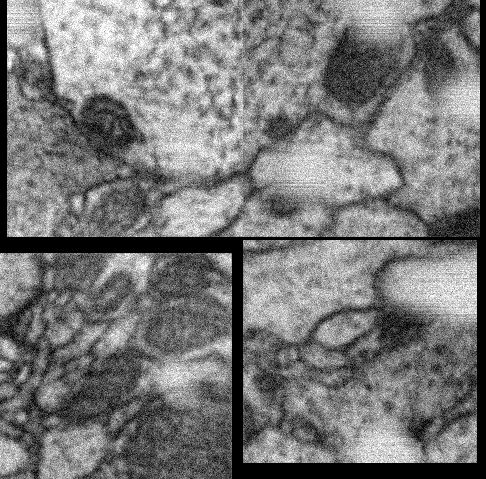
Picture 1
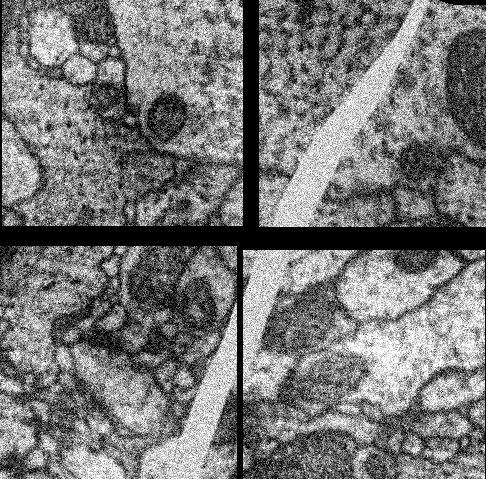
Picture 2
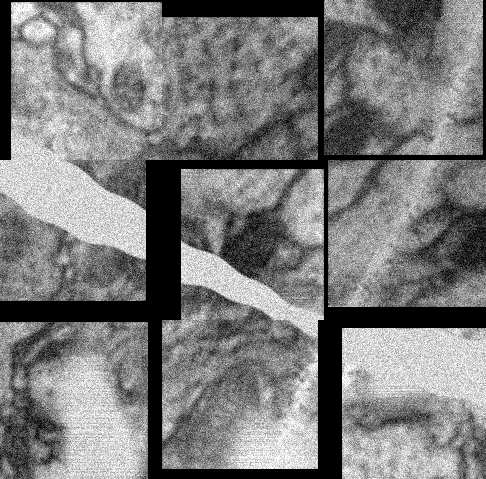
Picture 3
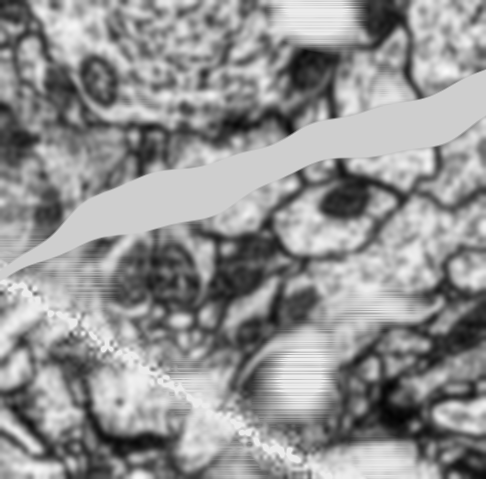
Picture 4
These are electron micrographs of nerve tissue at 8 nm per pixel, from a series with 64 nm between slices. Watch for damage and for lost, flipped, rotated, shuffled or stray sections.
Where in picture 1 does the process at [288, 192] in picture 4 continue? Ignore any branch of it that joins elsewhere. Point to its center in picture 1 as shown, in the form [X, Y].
[190, 214]

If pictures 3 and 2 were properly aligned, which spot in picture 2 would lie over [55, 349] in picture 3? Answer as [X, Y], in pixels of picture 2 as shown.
[100, 336]

